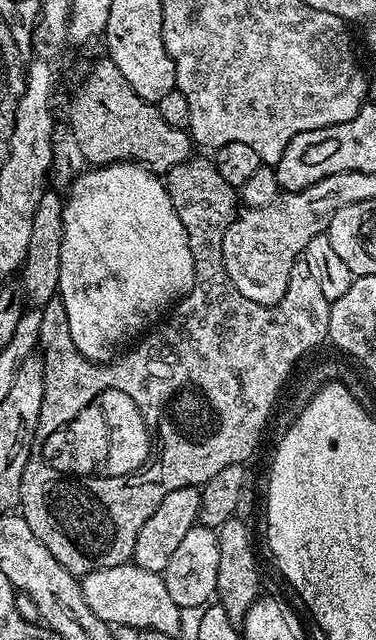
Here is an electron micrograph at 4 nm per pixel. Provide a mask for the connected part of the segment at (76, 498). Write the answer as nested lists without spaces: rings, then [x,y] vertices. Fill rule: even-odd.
[[[193,155],[188,160],[183,161],[178,167],[168,170],[166,174],[166,184],[168,194],[170,195],[170,203],[174,203],[174,211],[178,211],[178,219],[182,219],[182,227],[186,227],[186,235],[190,243],[190,255],[194,259],[194,283],[192,290],[189,291],[187,297],[181,297],[176,302],[174,308],[149,332],[147,335],[141,336],[127,351],[121,352],[119,356],[107,363],[97,363],[86,359],[78,351],[78,347],[74,347],[74,339],[70,339],[70,323],[66,323],[66,307],[59,301],[53,299],[47,301],[42,306],[42,331],[40,332],[40,344],[38,346],[38,355],[44,361],[44,394],[42,395],[42,411],[38,415],[38,427],[36,434],[32,440],[32,452],[30,453],[30,461],[26,463],[26,471],[22,471],[22,487],[20,488],[20,503],[18,506],[19,516],[26,519],[26,523],[30,523],[30,531],[34,531],[34,535],[38,535],[38,539],[42,539],[42,543],[46,543],[46,551],[50,551],[50,555],[54,555],[54,559],[58,559],[58,563],[62,563],[62,567],[66,567],[66,571],[83,575],[90,571],[98,571],[102,567],[118,567],[119,565],[127,565],[132,560],[132,552],[134,551],[134,539],[138,539],[138,531],[142,531],[142,523],[146,523],[146,519],[150,519],[150,515],[154,515],[154,511],[158,511],[158,503],[162,503],[162,499],[166,499],[166,495],[170,495],[170,491],[178,491],[178,487],[190,487],[191,485],[202,487],[210,479],[214,479],[214,475],[218,475],[218,471],[222,471],[222,467],[230,467],[247,462],[247,457],[255,451],[260,445],[260,436],[263,435],[264,429],[269,428],[270,418],[275,410],[278,398],[281,396],[282,390],[285,388],[286,382],[293,376],[292,368],[307,355],[311,349],[316,349],[320,344],[327,342],[328,338],[328,311],[330,302],[322,295],[322,287],[318,283],[318,279],[314,279],[314,275],[310,275],[310,267],[306,267],[304,260],[299,260],[296,263],[295,270],[290,275],[290,283],[286,295],[276,305],[259,305],[250,299],[246,299],[246,295],[242,295],[242,291],[238,291],[238,287],[234,287],[234,283],[228,278],[228,272],[224,266],[226,260],[224,255],[224,237],[228,234],[228,229],[232,226],[232,220],[238,215],[238,189],[237,186],[226,183],[226,179],[222,179],[222,175],[218,175],[215,164],[211,160],[208,161],[199,155]],[[156,439],[160,443],[161,462],[156,462]]]

